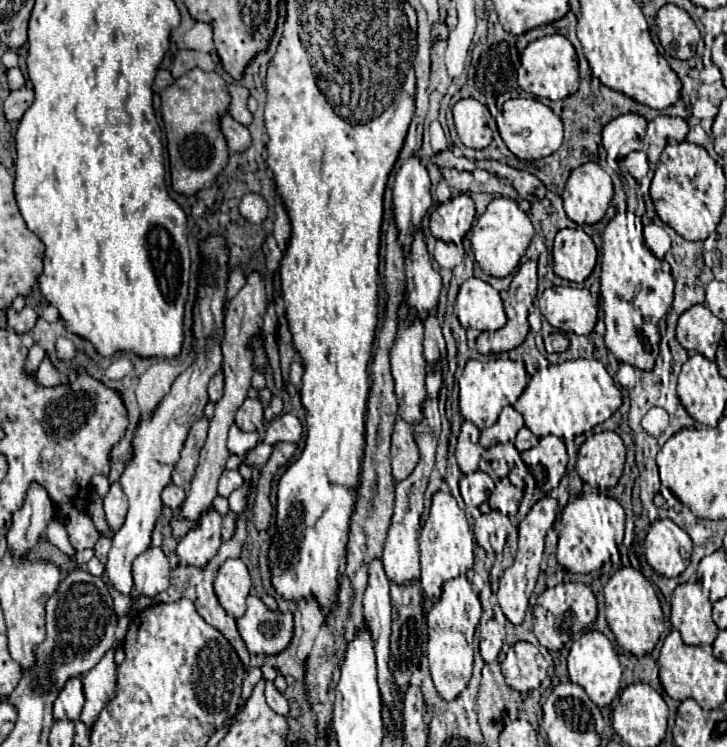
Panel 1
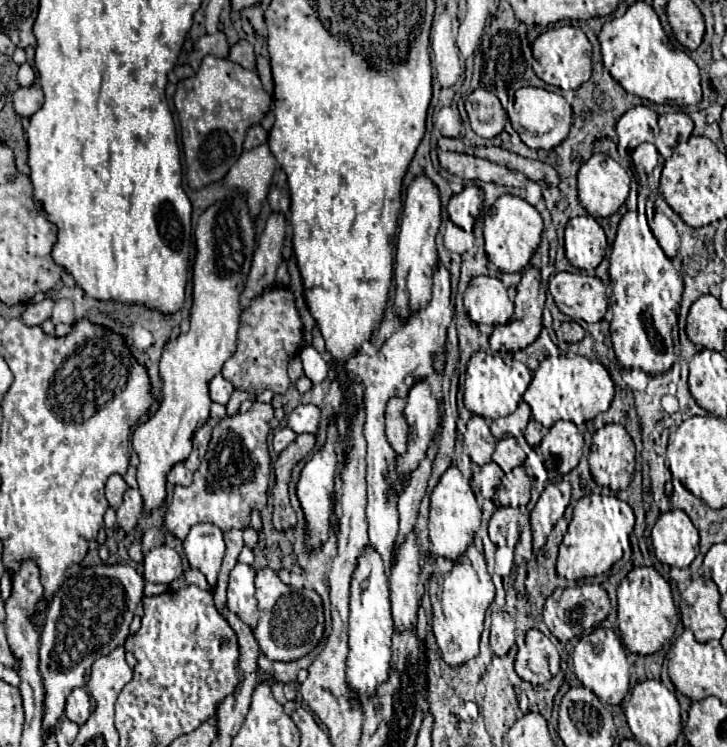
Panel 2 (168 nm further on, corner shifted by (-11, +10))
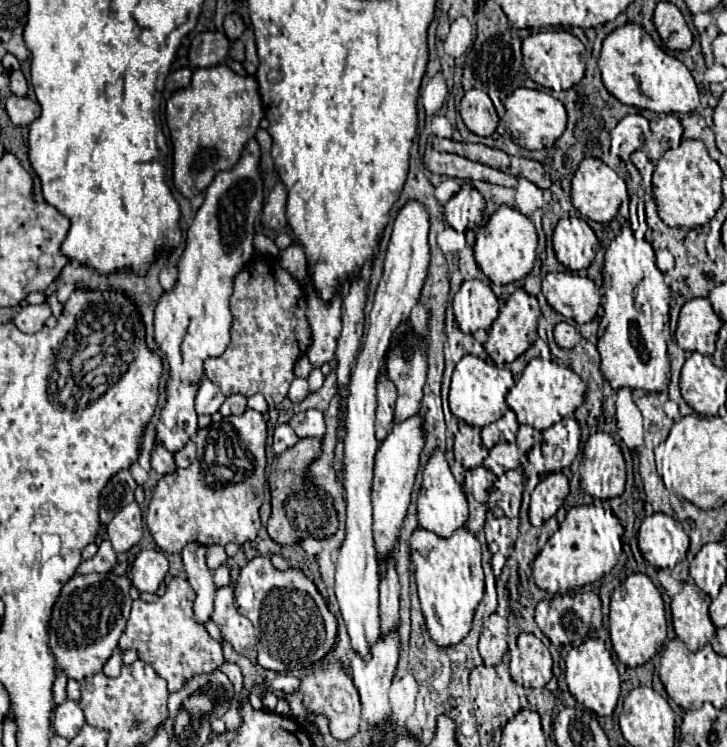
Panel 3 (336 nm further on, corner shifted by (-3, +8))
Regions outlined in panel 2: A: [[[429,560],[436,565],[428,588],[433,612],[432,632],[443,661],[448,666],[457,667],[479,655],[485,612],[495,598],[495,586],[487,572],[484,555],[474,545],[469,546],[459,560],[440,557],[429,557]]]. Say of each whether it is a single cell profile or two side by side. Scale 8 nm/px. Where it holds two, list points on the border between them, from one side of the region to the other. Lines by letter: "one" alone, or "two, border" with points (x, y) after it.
A: one

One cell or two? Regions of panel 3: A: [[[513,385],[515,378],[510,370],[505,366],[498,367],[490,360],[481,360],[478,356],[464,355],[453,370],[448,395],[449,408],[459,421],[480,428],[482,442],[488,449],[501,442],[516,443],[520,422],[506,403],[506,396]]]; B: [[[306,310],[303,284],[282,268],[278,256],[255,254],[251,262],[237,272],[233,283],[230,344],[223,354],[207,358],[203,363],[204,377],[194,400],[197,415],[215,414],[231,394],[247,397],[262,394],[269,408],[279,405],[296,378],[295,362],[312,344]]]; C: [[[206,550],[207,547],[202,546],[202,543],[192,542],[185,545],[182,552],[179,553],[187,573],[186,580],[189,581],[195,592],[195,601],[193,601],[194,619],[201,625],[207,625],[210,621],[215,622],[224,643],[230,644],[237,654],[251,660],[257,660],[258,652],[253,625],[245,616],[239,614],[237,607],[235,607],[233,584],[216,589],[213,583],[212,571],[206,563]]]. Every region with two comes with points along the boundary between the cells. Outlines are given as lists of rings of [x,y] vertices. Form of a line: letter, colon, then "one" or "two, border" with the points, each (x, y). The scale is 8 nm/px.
A: two, border (507, 408), (497, 419), (480, 429)
B: two, border (204, 377), (206, 376), (225, 397)
C: two, border (216, 589), (213, 605), (210, 620)

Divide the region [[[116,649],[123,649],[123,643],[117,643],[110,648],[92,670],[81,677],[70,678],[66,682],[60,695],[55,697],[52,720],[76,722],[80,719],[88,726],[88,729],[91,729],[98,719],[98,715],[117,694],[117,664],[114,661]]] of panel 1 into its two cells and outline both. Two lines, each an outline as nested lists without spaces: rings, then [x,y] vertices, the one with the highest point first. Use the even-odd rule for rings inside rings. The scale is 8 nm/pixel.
[[[123,643],[115,644],[92,670],[81,676],[85,703],[80,720],[88,729],[91,729],[98,715],[117,694],[117,664],[114,661],[116,649],[123,649]]]
[[[82,677],[70,678],[60,695],[55,697],[52,709],[52,720],[76,722],[80,719],[85,703]]]

